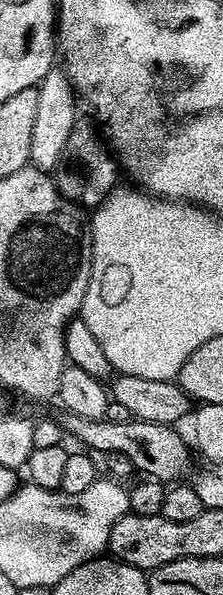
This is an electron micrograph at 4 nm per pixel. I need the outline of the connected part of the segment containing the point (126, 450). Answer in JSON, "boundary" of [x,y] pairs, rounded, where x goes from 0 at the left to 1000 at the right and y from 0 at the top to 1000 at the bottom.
{"boundary":[[[323,696],[296,697],[283,706],[283,719],[296,728],[309,726],[350,739],[350,748],[377,750],[404,761],[475,763],[498,758],[534,758],[547,763],[570,763],[570,768],[596,778],[601,788],[619,795],[637,793],[637,802],[682,803],[704,810],[812,810],[834,805],[830,800],[848,793],[848,756],[852,748],[839,745],[834,734],[807,733],[776,716],[749,713],[700,713],[695,709],[641,709],[637,706],[583,704],[561,709],[507,709],[480,704],[413,706],[408,703],[354,703]]]}

